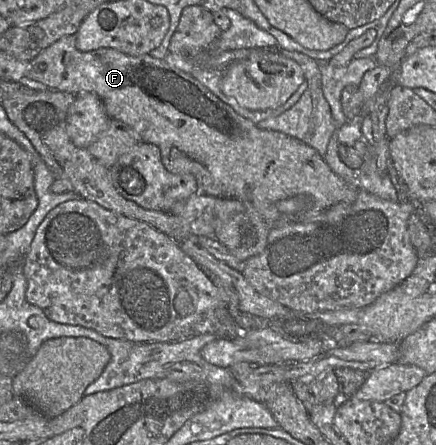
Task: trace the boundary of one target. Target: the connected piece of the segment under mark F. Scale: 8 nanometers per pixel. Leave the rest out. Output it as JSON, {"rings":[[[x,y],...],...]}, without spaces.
{"rings":[[[66,35],[46,49],[42,50],[32,61],[30,61],[25,76],[43,84],[50,90],[58,90],[72,94],[96,94],[102,101],[109,118],[121,121],[127,125],[134,132],[139,141],[154,144],[160,149],[162,162],[169,172],[173,174],[193,175],[198,182],[201,193],[218,198],[216,201],[216,227],[214,237],[228,249],[230,254],[244,263],[249,258],[260,254],[265,249],[268,234],[281,216],[279,211],[280,202],[295,196],[304,196],[309,198],[319,211],[323,212],[331,206],[341,202],[352,203],[357,197],[358,188],[353,183],[346,182],[336,175],[330,169],[324,157],[321,156],[314,148],[284,133],[260,129],[252,121],[242,117],[229,105],[222,102],[190,73],[186,73],[180,69],[170,66],[164,61],[164,59],[154,58],[150,54],[130,56],[113,48],[100,48],[90,52],[81,52],[76,48],[76,35]]]}

